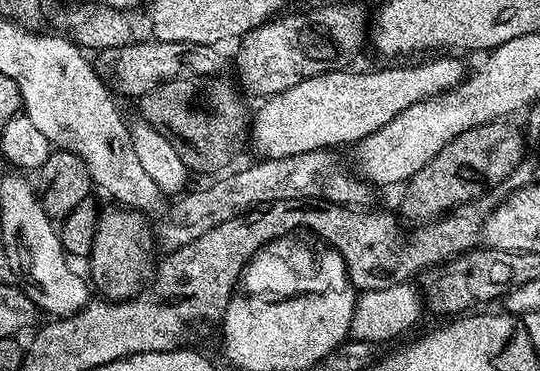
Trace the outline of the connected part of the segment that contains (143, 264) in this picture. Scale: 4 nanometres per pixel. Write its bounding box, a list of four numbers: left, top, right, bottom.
[89,204,157,300]

